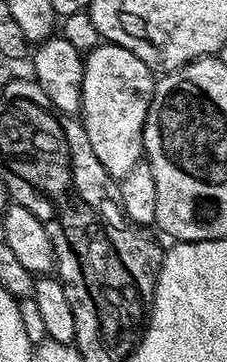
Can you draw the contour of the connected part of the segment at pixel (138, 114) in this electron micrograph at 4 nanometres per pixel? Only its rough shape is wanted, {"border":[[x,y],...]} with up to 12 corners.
{"border":[[87,51],[79,117],[119,180],[145,157],[157,79],[134,52]]}

